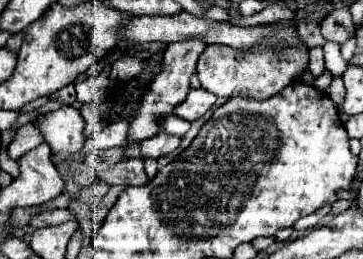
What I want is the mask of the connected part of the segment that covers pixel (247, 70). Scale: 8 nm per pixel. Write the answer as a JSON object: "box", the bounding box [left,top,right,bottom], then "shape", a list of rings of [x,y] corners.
{"box":[197,46,309,100],"shape":[[[207,46],[199,56],[197,76],[201,80],[201,86],[219,98],[241,96],[251,100],[267,100],[281,92],[285,86],[289,86],[297,74],[307,70],[307,66],[309,58],[303,46],[299,50],[287,48],[283,52],[271,52],[269,48],[267,50],[261,48],[255,52],[237,52],[231,50],[229,46]]]}

